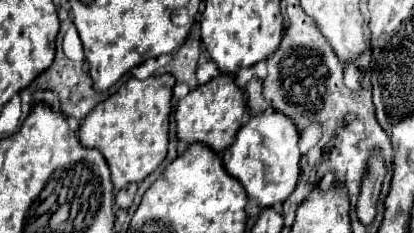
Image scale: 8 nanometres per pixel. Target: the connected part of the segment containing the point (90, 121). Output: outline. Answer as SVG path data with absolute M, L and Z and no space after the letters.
M170 74L150 76L146 80L130 78L82 120L80 142L88 148L98 148L106 156L116 190L126 188L130 182L142 182L166 158L174 84L176 80Z

